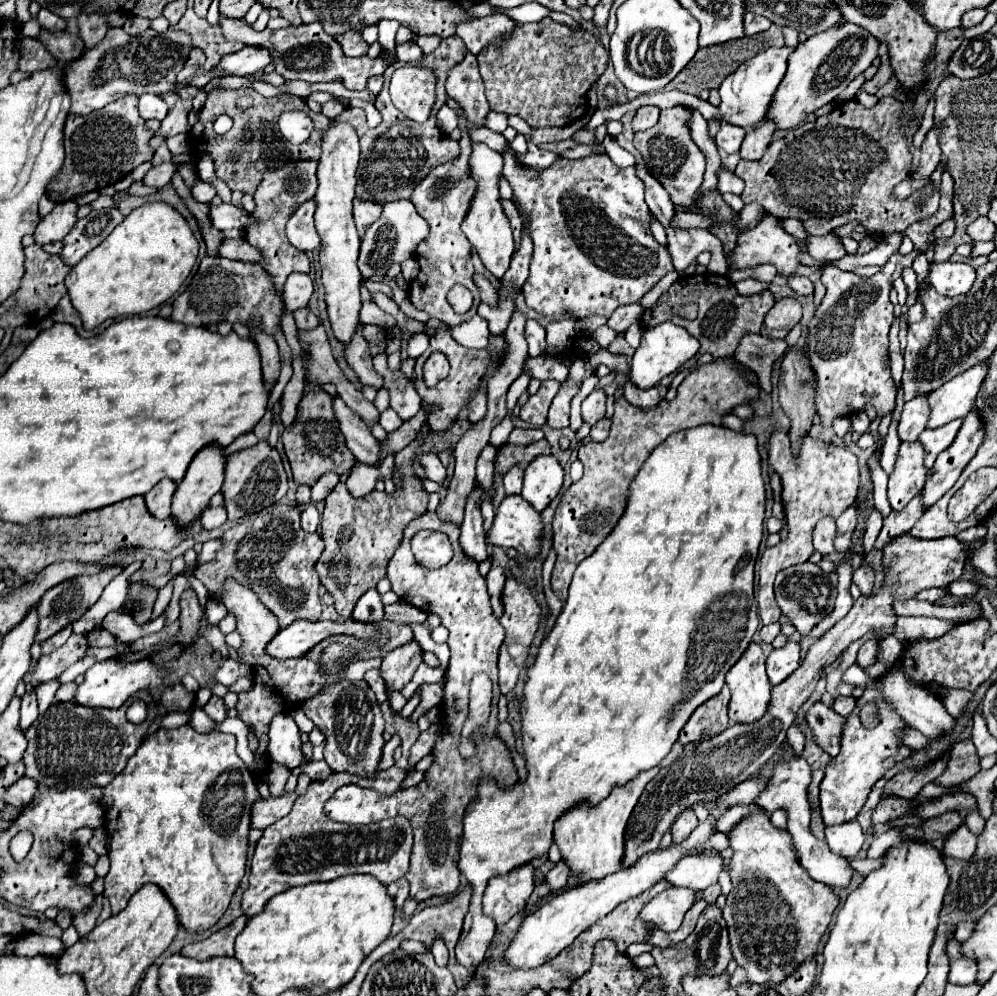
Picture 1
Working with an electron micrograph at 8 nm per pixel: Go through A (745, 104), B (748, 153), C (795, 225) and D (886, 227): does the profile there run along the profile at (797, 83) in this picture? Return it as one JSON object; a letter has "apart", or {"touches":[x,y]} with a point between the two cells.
{"A":{"touches":[778,85]},"B":{"touches":[772,123]},"C":"apart","D":{"touches":[797,126]}}

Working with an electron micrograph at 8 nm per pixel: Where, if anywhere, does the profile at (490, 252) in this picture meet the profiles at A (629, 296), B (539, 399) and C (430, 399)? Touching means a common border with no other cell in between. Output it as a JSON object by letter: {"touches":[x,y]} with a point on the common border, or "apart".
{"A":{"touches":[502,164]},"B":"apart","C":"apart"}

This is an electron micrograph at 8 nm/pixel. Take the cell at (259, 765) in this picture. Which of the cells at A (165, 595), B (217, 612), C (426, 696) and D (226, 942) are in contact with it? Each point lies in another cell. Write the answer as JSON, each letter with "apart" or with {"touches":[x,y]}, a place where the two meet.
{"A":"apart","B":{"touches":[222,603]},"C":"apart","D":"apart"}

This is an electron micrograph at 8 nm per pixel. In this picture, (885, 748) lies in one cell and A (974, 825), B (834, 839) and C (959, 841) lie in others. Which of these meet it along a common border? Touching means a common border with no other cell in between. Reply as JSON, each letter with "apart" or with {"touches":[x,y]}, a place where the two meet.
{"A":"apart","B":{"touches":[840,823]},"C":"apart"}

